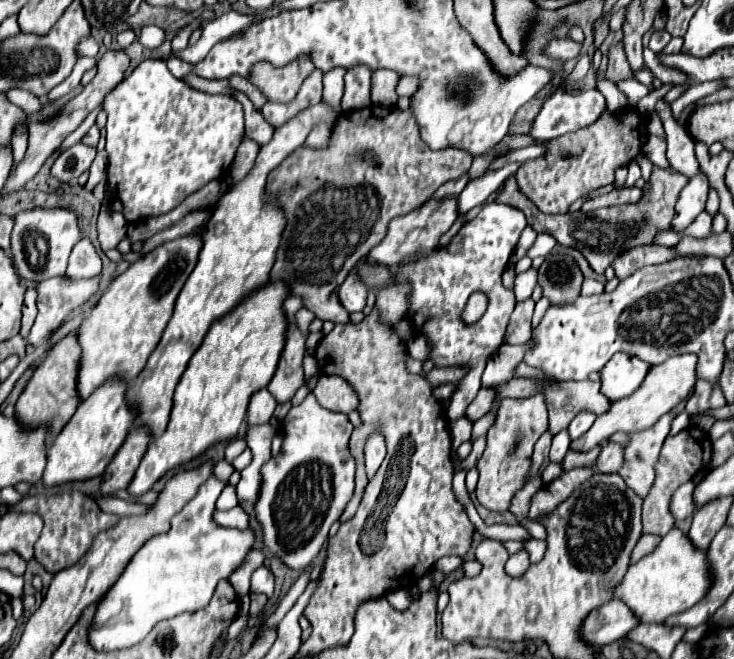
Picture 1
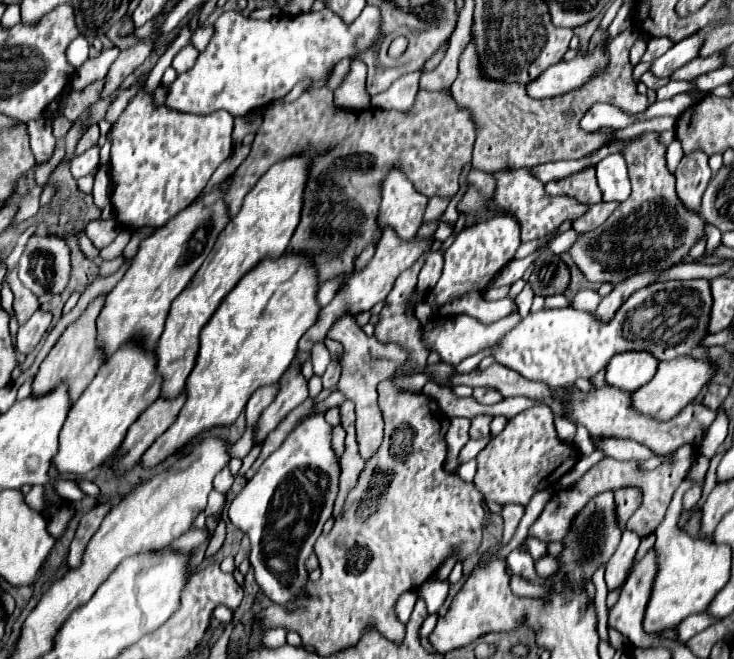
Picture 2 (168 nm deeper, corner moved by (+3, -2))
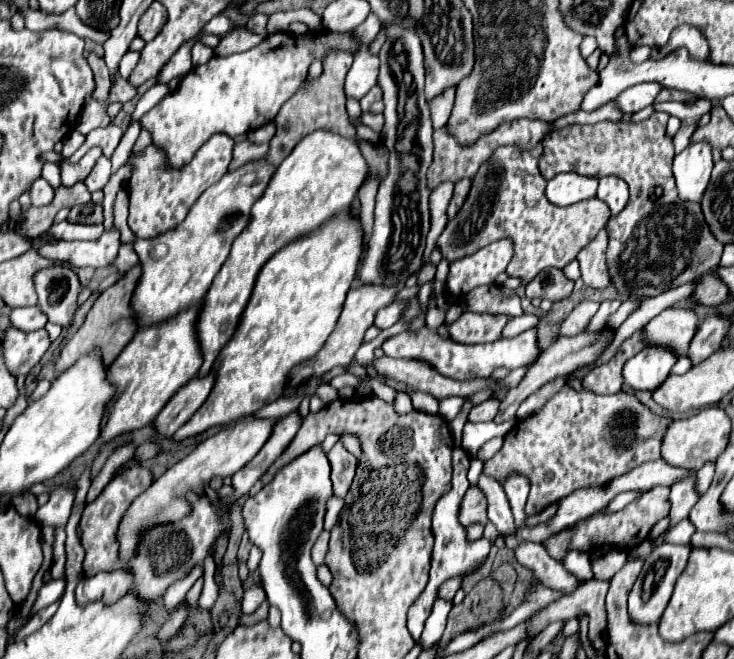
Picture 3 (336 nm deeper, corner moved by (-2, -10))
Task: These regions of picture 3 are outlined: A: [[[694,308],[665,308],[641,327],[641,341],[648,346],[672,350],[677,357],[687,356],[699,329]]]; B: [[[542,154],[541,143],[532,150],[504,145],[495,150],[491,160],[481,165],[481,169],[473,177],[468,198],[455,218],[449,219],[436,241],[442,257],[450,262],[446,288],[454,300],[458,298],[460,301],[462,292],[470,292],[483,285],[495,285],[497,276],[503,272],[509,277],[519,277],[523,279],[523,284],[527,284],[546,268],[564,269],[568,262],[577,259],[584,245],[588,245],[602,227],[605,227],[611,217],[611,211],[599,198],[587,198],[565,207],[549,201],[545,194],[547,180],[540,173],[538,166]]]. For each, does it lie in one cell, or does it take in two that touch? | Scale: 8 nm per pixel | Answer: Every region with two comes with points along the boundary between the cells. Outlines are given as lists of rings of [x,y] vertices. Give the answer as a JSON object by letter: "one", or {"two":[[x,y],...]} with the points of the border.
{"A":"one","B":{"two":[[450,263],[491,241],[509,237],[513,242],[514,252],[505,271]]}}

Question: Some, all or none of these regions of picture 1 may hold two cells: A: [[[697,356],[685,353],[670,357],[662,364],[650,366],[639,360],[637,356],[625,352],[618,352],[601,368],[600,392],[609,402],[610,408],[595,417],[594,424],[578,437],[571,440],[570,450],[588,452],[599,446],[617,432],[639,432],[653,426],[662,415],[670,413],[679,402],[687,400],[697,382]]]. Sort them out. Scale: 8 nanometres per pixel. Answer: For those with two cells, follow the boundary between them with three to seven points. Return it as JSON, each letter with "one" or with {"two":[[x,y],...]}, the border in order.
{"A":{"two":[[651,366],[645,373],[639,386],[625,397],[612,402]]}}

